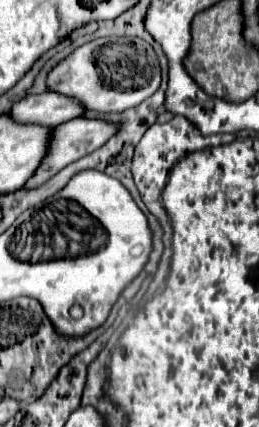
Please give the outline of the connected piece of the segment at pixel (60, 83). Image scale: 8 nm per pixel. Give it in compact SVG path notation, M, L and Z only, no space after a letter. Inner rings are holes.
M95 38L57 64L47 82L49 90L79 98L87 110L123 112L157 92L161 86L161 66L153 46L143 38Z

